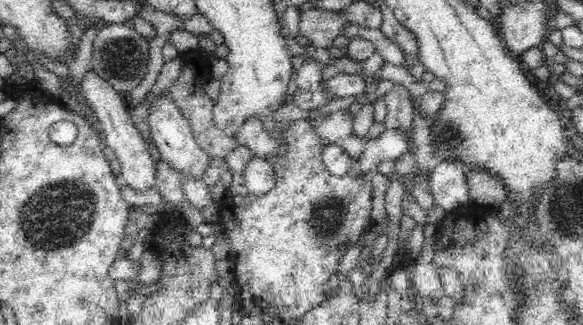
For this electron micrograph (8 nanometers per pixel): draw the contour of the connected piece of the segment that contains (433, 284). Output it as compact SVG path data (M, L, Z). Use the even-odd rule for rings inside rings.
M425 245L423 247L423 255L413 260L410 267L414 285L418 289L418 295L423 297L430 297L437 301L443 295L443 286L441 286L440 269L433 262L435 256L435 249Z

